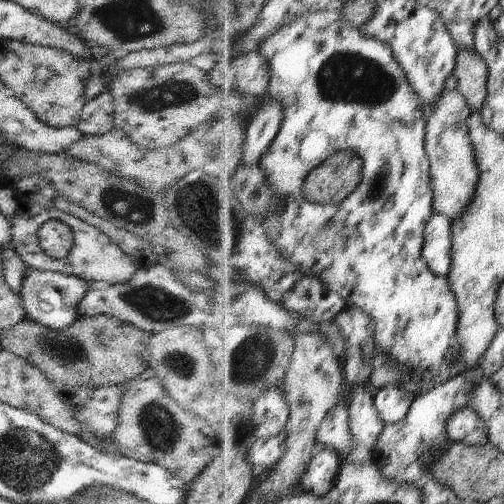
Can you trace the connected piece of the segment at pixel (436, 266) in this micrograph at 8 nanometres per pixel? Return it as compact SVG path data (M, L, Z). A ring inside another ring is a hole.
M434 214L426 232L424 258L438 276L450 276L453 263L454 222L449 214Z

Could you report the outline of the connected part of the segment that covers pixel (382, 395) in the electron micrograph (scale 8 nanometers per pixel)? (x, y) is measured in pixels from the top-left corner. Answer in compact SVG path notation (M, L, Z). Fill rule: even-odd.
M390 386L379 389L375 403L386 424L396 424L405 419L416 400L416 395L404 389Z

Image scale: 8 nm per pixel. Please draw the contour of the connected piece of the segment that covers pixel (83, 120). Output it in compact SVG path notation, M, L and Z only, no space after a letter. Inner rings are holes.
M109 92L101 93L82 107L75 127L83 135L103 135L114 128L114 109L113 96Z

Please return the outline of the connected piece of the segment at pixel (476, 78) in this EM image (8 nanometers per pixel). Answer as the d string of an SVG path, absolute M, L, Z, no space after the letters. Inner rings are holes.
M459 47L455 68L457 88L468 99L472 111L479 111L484 104L487 89L488 67L475 49Z

